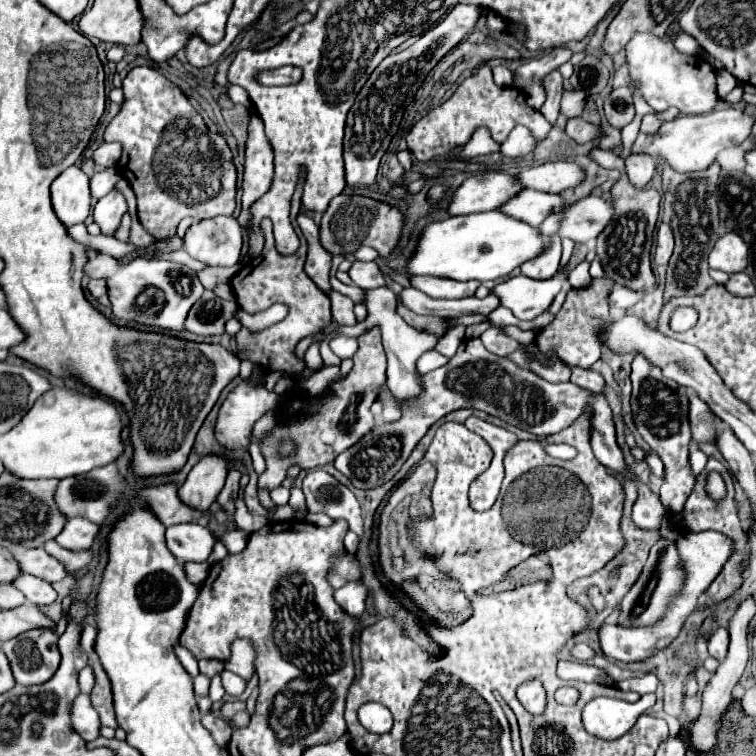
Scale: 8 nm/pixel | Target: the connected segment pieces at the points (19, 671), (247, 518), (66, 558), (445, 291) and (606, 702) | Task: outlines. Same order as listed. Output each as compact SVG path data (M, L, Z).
M41 628L33 632L23 632L21 636L11 638L3 644L3 652L11 662L17 684L43 684L57 672L61 662L57 640L57 632Z
M241 488L241 490L239 490L239 496L237 496L237 500L235 500L235 522L237 522L237 528L241 528L241 530L245 530L245 532L251 534L251 532L263 528L269 520L267 520L265 516L253 516L253 514L247 510L243 498L245 498L245 490Z
M55 540L47 542L45 544L45 550L49 554L53 554L57 560L61 560L67 566L69 572L75 572L75 570L87 566L91 562L91 558L93 558L93 552L91 550L67 550L67 548L59 546Z
M413 276L411 278L413 288L425 292L431 298L465 298L473 296L479 288L479 280L449 280L449 278L437 278L437 276Z
M654 693L641 696L639 702L623 702L612 698L595 698L583 708L583 726L589 734L615 740L623 736L631 724L637 722L641 714L645 714L656 702Z

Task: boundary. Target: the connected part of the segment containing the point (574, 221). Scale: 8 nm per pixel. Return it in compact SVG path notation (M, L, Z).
M591 194L591 196L583 198L583 200L579 200L579 202L571 204L571 206L565 206L563 214L565 214L565 218L563 218L561 230L559 230L561 238L571 238L577 244L585 244L587 240L597 238L605 230L605 226L611 222L611 218L613 218L613 204L609 200L605 200L603 196Z

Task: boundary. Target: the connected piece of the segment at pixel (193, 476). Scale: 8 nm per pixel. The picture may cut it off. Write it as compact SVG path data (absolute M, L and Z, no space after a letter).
M217 454L203 456L189 472L185 484L179 488L181 500L191 508L207 510L215 502L221 488L225 486L227 466L229 460L223 456Z

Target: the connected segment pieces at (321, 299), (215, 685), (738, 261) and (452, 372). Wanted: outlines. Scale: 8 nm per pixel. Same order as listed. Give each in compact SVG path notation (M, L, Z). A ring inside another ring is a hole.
M301 170L299 182L292 196L290 207L290 218L300 239L300 246L297 252L291 256L279 256L279 252L275 250L272 222L270 219L264 218L261 221L261 228L263 234L265 234L263 252L257 258L249 260L247 266L243 266L235 274L235 278L231 280L233 292L237 296L237 304L245 312L249 312L249 314L257 314L261 310L267 310L275 302L283 302L283 304L289 306L289 316L285 320L281 320L281 322L265 328L263 332L239 330L237 336L235 336L235 340L237 340L237 356L241 360L251 360L253 364L259 364L263 370L285 372L291 378L299 378L303 374L303 370L305 370L303 360L295 356L297 342L301 338L305 338L305 336L317 334L325 324L331 322L331 302L329 302L329 298L319 288L315 288L315 284L313 284L313 281L307 276L304 270L308 245L296 221L296 217L302 209L301 197L304 180L305 172Z
M218 674L214 676L210 681L209 697L214 703L221 700L224 694L225 694L225 690L221 683L221 677Z
M727 232L715 242L715 248L709 254L709 266L715 270L723 270L727 274L743 272L747 268L749 246L735 232Z
M471 338L467 342L463 340L449 364L429 372L423 378L423 392L419 400L415 400L415 408L407 408L407 412L403 412L399 422L377 424L371 436L365 436L351 450L337 456L333 464L339 472L343 472L351 480L355 488L361 488L361 490L379 488L401 470L401 466L413 452L413 448L419 444L419 440L427 434L427 430L437 420L461 408L483 410L521 430L529 430L539 436L557 434L559 430L571 426L585 412L585 408L591 408L595 458L601 464L609 466L611 470L621 472L625 480L633 478L627 472L623 454L615 442L615 424L613 424L611 408L603 394L595 394L573 382L559 382L559 384L547 382L537 374L533 374L531 370L521 368L513 360L487 352L487 348L479 338Z

